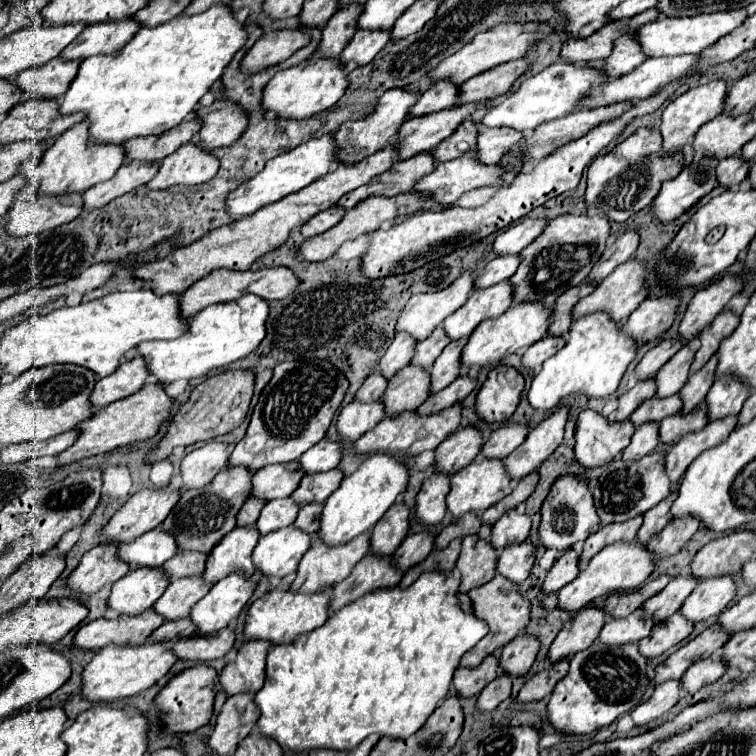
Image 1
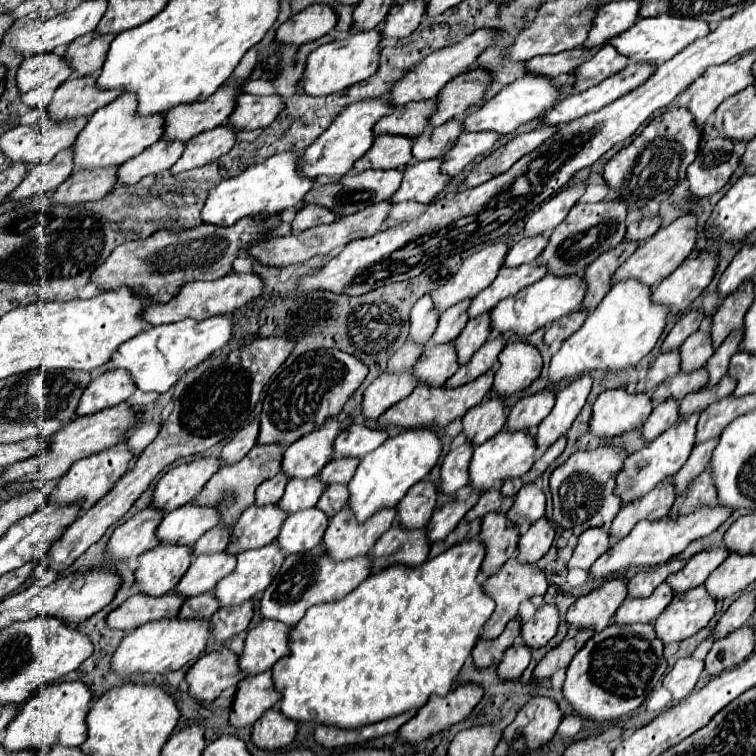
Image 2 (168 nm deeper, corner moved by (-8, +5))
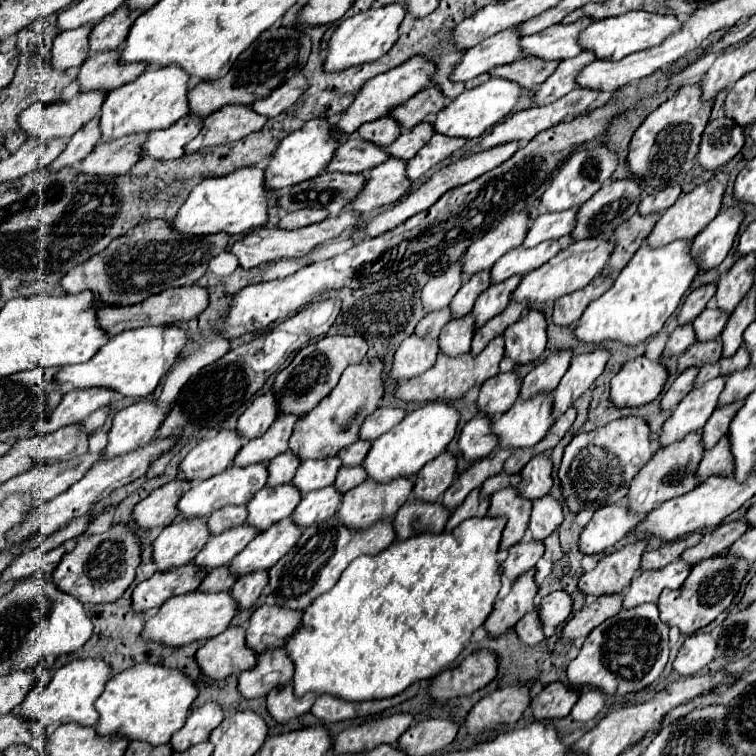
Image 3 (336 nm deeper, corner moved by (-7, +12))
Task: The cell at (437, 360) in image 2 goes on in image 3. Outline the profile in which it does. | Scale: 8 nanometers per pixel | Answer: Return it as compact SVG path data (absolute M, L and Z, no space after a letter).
M471 314L459 320L449 320L439 334L439 352L447 356L463 356L469 352L471 338L473 338Z

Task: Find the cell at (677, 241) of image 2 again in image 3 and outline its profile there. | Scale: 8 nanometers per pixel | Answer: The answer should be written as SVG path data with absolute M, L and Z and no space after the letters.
M719 172L715 178L711 178L707 184L697 186L695 190L691 190L689 194L685 194L681 200L677 200L671 208L667 208L667 212L661 214L659 222L655 224L655 228L651 230L651 234L647 236L647 244L651 248L659 248L665 246L673 240L693 240L717 214L719 214L719 206L721 206L721 196L725 192L727 186L727 174Z

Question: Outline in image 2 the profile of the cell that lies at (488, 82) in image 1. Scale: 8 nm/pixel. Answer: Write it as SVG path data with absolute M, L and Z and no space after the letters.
M484 69L468 71L450 79L434 99L436 109L430 115L430 125L438 127L448 119L462 115L468 109L468 105L480 101L490 83L488 79L490 75Z

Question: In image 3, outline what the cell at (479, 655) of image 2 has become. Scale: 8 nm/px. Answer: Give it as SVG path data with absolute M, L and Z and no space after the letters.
M535 568L533 572L527 572L519 580L515 580L511 592L495 604L493 612L483 624L489 636L503 636L503 632L507 634L507 630L511 630L527 612L535 608L533 598L537 594L537 584L533 580L533 574Z

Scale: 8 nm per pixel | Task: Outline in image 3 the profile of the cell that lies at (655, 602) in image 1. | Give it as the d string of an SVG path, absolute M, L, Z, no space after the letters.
M737 520L737 522L725 522L721 526L717 526L715 530L707 532L701 542L695 548L689 548L687 552L683 552L681 560L687 562L689 566L699 564L701 560L707 560L711 556L725 556L725 552L729 550L729 546L741 538L747 530L747 522L745 520Z

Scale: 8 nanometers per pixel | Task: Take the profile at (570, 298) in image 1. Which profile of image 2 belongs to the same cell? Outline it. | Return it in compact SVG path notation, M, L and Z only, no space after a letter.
M622 241L620 245L616 245L614 249L606 251L604 255L600 255L592 265L588 265L586 269L586 283L588 283L588 291L586 297L582 301L582 307L592 313L596 309L596 305L604 299L604 295L610 291L612 287L612 275L614 271L640 247L640 243L636 241Z

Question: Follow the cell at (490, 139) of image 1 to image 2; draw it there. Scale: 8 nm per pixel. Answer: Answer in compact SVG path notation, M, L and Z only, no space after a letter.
M462 133L456 145L444 155L440 173L444 175L458 175L466 165L470 165L478 155L492 151L492 145L500 139L500 135L488 133Z

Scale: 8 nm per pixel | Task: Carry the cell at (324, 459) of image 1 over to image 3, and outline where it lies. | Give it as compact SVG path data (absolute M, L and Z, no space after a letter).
M377 408L361 424L361 428L359 428L359 440L373 442L381 434L389 432L395 424L399 424L403 420L403 416L405 416L405 410L399 410L399 408Z

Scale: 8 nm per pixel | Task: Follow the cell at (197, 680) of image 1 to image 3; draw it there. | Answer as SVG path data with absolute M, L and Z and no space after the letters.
M229 626L211 642L205 642L195 654L201 672L213 680L225 680L227 676L241 674L255 668L257 656L245 646L245 628Z

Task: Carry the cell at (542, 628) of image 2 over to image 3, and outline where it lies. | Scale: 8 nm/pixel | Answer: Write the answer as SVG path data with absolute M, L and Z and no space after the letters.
M563 590L551 592L549 596L545 596L541 600L537 610L539 610L539 620L541 620L543 628L545 626L559 626L571 614L571 598Z

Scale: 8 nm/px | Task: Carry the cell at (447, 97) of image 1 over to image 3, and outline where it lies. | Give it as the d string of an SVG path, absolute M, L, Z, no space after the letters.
M391 116L367 122L359 128L359 136L363 136L365 140L375 142L379 146L389 146L399 134L401 134L399 122L395 122Z

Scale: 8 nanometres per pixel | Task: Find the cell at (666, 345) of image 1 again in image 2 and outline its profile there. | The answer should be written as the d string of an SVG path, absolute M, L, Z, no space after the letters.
M690 311L686 315L682 315L676 325L672 327L672 331L666 335L664 339L664 345L662 345L662 351L672 351L676 347L680 347L688 335L692 335L694 331L698 331L700 323L704 319L704 313L702 311Z

